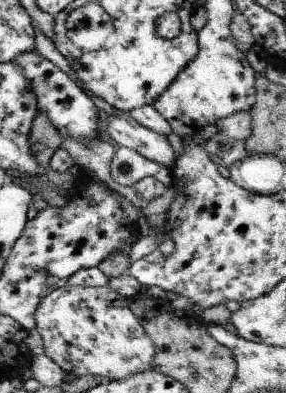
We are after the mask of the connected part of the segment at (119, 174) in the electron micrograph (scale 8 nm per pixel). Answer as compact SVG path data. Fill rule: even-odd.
M118 146L112 158L110 173L118 185L133 186L145 177L152 176L167 188L173 185L172 169L142 157L137 151Z

